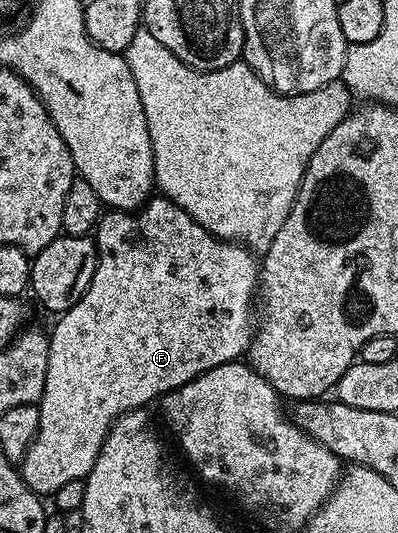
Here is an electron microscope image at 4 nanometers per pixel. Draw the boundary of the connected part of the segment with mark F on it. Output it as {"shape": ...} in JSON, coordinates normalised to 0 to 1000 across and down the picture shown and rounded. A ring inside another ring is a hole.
{"shape":[[[382,370],[349,390],[347,396],[271,394],[249,413],[249,424],[234,435],[239,463],[249,471],[249,488],[234,512],[234,527],[224,527],[224,542],[171,583],[156,585],[138,606],[138,615],[123,621],[123,692],[113,700],[113,730],[93,758],[98,767],[98,811],[73,835],[53,871],[58,899],[101,932],[128,932],[163,902],[216,901],[219,889],[234,880],[244,865],[244,850],[254,850],[254,835],[286,797],[291,786],[319,771],[344,771],[367,765],[367,756],[397,750],[427,734],[447,734],[475,715],[492,711],[505,700],[535,692],[545,685],[588,681],[608,675],[628,657],[636,634],[636,591],[631,598],[631,570],[646,565],[651,542],[653,495],[643,480],[608,456],[585,456],[565,448],[548,448],[525,437],[455,385],[430,373]]]}

